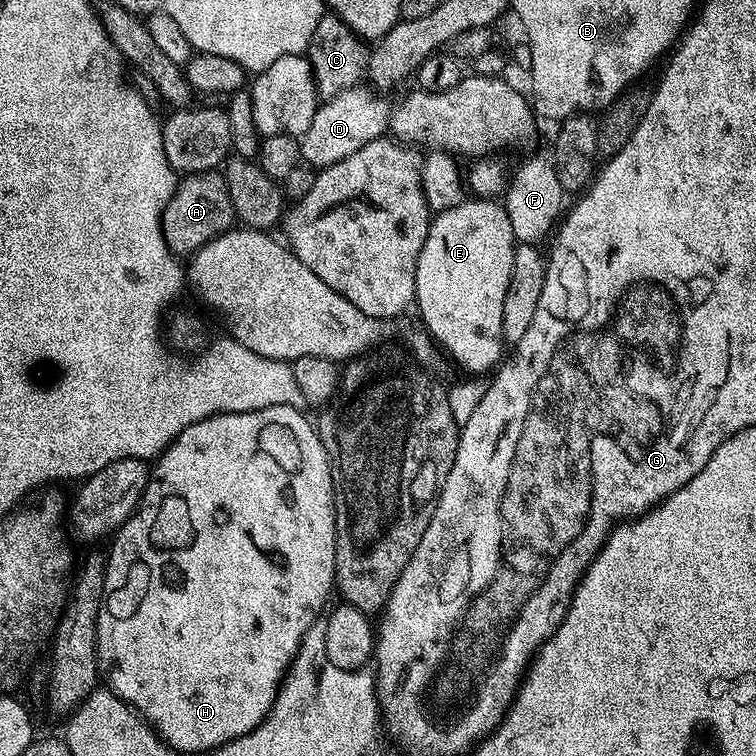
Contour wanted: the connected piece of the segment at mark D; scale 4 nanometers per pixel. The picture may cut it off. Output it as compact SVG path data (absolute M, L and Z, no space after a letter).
M357 86L342 90L342 94L329 97L321 103L314 114L314 122L310 122L310 130L299 137L301 161L313 170L323 170L362 150L362 146L381 139L389 131L393 105L387 104L380 96L383 95Z

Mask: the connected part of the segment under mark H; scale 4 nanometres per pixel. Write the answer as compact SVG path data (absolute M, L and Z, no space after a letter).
M289 403L289 404L287 404L287 405L286 405L286 406L270 406L270 407L269 407L269 408L263 408L263 409L262 409L262 410L254 410L254 411L253 411L253 412L233 412L233 411L231 411L231 412L219 412L219 413L218 413L218 415L217 415L217 416L211 416L211 417L210 417L210 418L206 418L206 419L205 419L205 420L203 420L203 421L202 421L202 422L198 422L198 423L197 423L197 424L195 424L195 425L194 425L194 426L190 426L190 427L189 427L189 428L187 428L187 429L186 429L186 430L182 430L182 434L178 434L178 438L177 438L177 439L176 439L176 440L174 440L174 441L173 441L173 442L172 442L172 444L171 444L171 446L170 446L170 447L169 447L169 448L167 448L167 450L165 450L165 452L162 452L162 453L160 453L160 455L159 455L159 457L158 457L158 459L157 459L157 460L156 460L156 461L155 461L155 464L156 464L156 463L157 463L157 464L156 464L156 468L155 468L155 464L154 464L154 467L153 467L153 468L152 468L152 469L151 469L151 472L150 472L150 475L149 475L149 478L148 478L148 485L147 485L147 486L146 486L146 490L145 490L145 491L144 491L144 493L143 493L143 494L142 494L142 498L141 498L141 499L140 499L140 504L139 504L139 506L137 506L137 508L136 508L136 512L135 512L135 513L134 513L134 514L133 514L133 515L132 515L132 516L131 516L131 517L130 517L130 519L128 519L128 521L126 521L126 523L125 523L125 524L124 524L124 525L122 525L122 527L121 527L121 528L117 528L117 529L116 529L116 531L115 531L115 533L114 533L114 535L113 535L113 536L112 536L112 537L111 537L111 540L110 540L110 543L112 543L112 549L110 549L110 550L109 550L109 551L108 551L108 550L107 550L107 552L106 552L106 563L105 563L105 566L104 566L104 578L105 578L105 592L104 592L104 601L103 601L103 609L102 609L102 611L100 611L100 613L99 613L99 614L98 614L98 634L97 634L97 635L96 635L96 663L97 663L97 665L98 665L98 672L99 672L99 675L100 675L100 676L101 676L101 677L102 677L102 680L103 680L103 683L104 683L104 684L105 684L105 685L106 685L106 687L107 687L107 688L108 688L108 689L110 689L110 690L111 690L111 692L113 692L113 693L114 693L114 694L115 694L115 696L117 696L117 698L118 698L118 699L119 699L119 700L125 700L125 702L127 702L127 703L128 703L128 705L129 705L129 706L130 706L130 707L131 707L131 708L134 708L134 709L136 709L136 711L137 711L137 712L139 712L139 713L140 713L140 715L141 715L141 716L143 716L143 717L144 717L144 719L145 719L145 720L147 720L147 721L148 721L148 724L149 724L149 725L150 725L150 726L151 726L151 728L153 728L153 729L154 729L154 731L155 731L155 732L156 732L156 734L157 734L157 736L159 736L159 737L160 737L160 739L161 739L161 740L163 740L163 741L164 741L164 743L165 743L165 744L167 744L167 745L168 745L168 747L169 747L169 748L173 748L173 749L174 749L174 750L178 750L178 751L179 751L179 752L180 752L180 753L181 753L181 754L188 754L188 752L200 752L200 754L206 754L206 753L208 753L208 752L209 752L209 751L210 751L210 749L212 749L212 748L221 748L221 747L222 747L222 745L224 745L224 744L228 744L228 743L230 743L230 742L231 742L231 741L232 741L232 740L237 740L237 739L238 739L238 738L242 738L242 737L243 737L243 736L246 736L246 735L248 735L248 733L250 733L250 732L252 732L252 731L254 731L254 729L255 729L255 728L257 728L257 727L258 727L258 725L260 725L260 723L262 723L262 722L263 722L263 721L264 721L264 719L265 719L265 718L266 718L266 717L268 717L268 712L269 712L269 710L270 710L270 709L272 709L272 703L274 703L274 701L275 701L275 700L276 700L276 694L277 694L277 692L279 692L279 691L280 691L280 685L281 685L281 684L283 684L283 682L284 682L284 676L285 676L285 674L286 674L286 673L287 673L287 672L288 672L288 667L290 667L290 666L291 666L291 664L292 664L292 660L293 660L293 658L295 658L295 657L296 657L296 652L297 652L297 650L298 650L298 649L300 649L300 643L301 643L301 642L302 642L302 638L303 638L303 637L304 637L304 636L307 636L307 635L308 635L308 631L309 631L309 630L310 630L310 626L311 626L311 625L312 625L312 624L315 624L315 623L317 623L317 621L319 621L319 620L320 620L320 619L321 619L321 617L320 617L320 611L322 611L322 610L323 610L323 608L324 608L324 603L326 603L326 602L327 602L327 600L328 600L328 595L330 595L330 594L332 594L332 595L333 595L333 592L334 592L334 585L335 585L335 582L336 582L336 580L335 580L335 544L336 544L336 496L335 496L335 494L334 494L334 493L332 493L332 478L333 478L333 475L334 475L334 466L333 466L333 464L332 464L332 463L331 463L331 462L329 462L329 461L328 461L328 455L327 455L327 454L326 454L326 450L325 450L325 449L324 449L324 444L323 444L323 443L322 443L322 442L321 442L321 441L320 441L320 434L319 434L319 431L318 431L318 428L317 428L317 425L316 425L316 424L315 424L315 423L313 423L313 421L312 421L312 424L311 424L311 422L310 422L310 421L308 421L308 420L307 420L307 418L306 418L306 417L304 417L304 416L303 416L303 415L304 415L304 414L305 414L305 413L304 413L304 412L303 412L303 411L301 411L301 409L299 409L299 408L294 408L294 407L292 407L292 405L291 405L291 403Z

